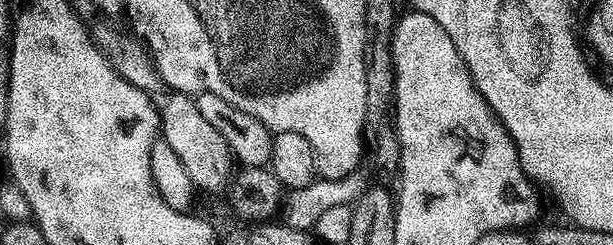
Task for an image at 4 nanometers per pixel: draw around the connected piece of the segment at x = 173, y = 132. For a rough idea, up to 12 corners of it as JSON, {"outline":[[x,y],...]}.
{"outline":[[193,95],[159,107],[162,141],[197,191],[225,193],[234,177],[226,140]]}

